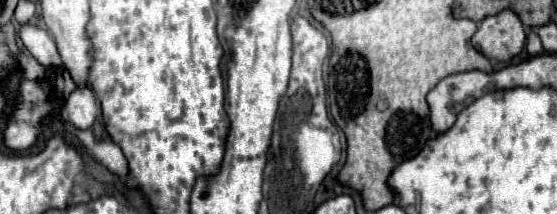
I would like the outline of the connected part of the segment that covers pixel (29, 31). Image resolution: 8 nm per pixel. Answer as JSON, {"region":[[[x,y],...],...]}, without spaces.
{"region":[[[23,25],[19,29],[19,37],[23,41],[23,45],[29,49],[29,53],[45,67],[49,69],[59,69],[61,67],[61,57],[57,53],[57,47],[55,47],[55,41],[53,37],[35,27],[35,25]]]}

